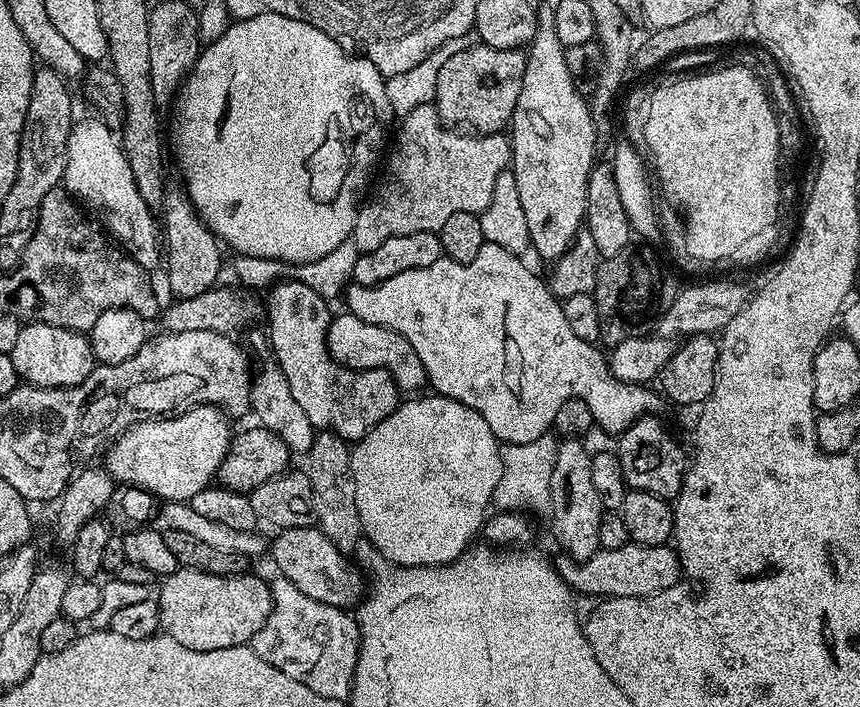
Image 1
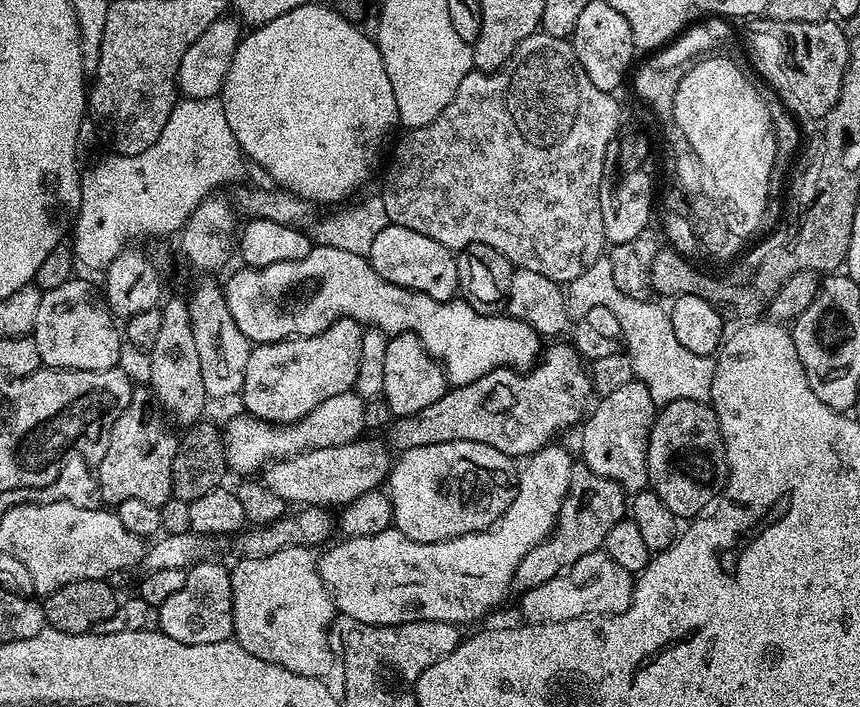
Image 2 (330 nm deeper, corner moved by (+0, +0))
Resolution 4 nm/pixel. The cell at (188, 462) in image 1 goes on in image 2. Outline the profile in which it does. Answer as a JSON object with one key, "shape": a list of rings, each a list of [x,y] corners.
{"shape":[[[355,391],[334,394],[334,398],[326,398],[310,414],[306,414],[293,424],[268,424],[256,416],[239,414],[228,425],[223,425],[224,457],[228,459],[228,467],[234,473],[256,474],[273,460],[285,460],[287,456],[302,454],[310,450],[322,450],[330,446],[352,444],[361,439],[364,428],[364,408],[366,401]]]}

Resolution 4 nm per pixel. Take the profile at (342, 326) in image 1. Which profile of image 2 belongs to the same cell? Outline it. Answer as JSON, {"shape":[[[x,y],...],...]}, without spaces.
{"shape":[[[335,320],[326,330],[322,330],[313,336],[293,336],[291,340],[279,340],[273,344],[255,345],[246,358],[246,378],[242,389],[242,397],[244,396],[243,411],[249,416],[256,416],[259,420],[265,420],[268,424],[293,424],[294,421],[302,419],[306,414],[310,414],[310,410],[314,410],[322,402],[326,402],[326,398],[334,398],[334,394],[353,391],[358,378],[358,354],[362,354],[363,333],[364,328],[356,320]]]}

